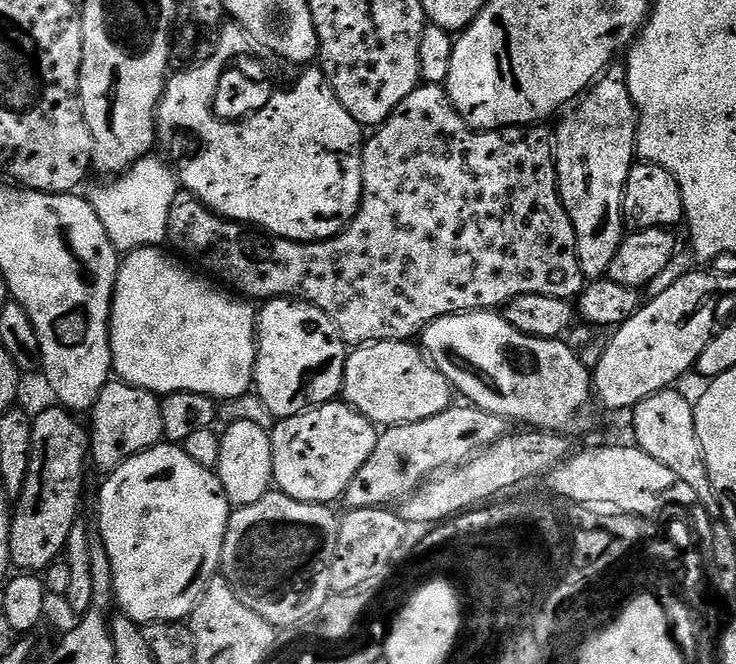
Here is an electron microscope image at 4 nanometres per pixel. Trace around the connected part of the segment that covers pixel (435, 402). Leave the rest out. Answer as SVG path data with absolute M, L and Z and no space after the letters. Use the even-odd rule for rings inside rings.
M380 340L376 344L362 344L349 351L344 367L343 403L349 404L353 410L363 414L377 426L413 424L426 418L434 418L453 407L452 396L454 397L452 385L415 343L406 340Z

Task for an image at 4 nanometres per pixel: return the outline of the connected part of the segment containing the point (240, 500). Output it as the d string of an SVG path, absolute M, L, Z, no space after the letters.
M234 422L223 429L215 474L222 482L229 505L241 508L258 502L273 491L274 454L270 432L254 422Z

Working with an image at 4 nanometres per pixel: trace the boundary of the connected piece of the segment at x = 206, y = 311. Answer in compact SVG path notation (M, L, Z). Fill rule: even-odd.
M139 248L121 259L108 330L113 373L124 383L155 392L161 398L175 392L189 392L223 402L248 394L256 378L257 309L247 299L233 298L215 283L199 280L187 263L179 264L175 255L167 256L160 251L164 250Z

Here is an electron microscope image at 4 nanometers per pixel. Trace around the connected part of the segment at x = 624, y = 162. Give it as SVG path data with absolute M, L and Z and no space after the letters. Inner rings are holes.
M623 67L611 69L610 74L596 81L594 87L567 113L568 117L561 122L556 128L556 136L554 132L554 155L556 157L556 182L560 186L560 197L564 203L564 209L568 212L570 222L574 226L574 234L576 235L576 253L580 259L580 269L584 275L585 281L602 280L607 277L610 270L610 262L614 262L614 254L618 254L618 246L624 241L626 235L626 221L624 219L624 187L628 181L628 175L634 163L636 156L636 125L638 117L636 115L636 104L632 100L632 95L628 89L624 79L626 76Z

